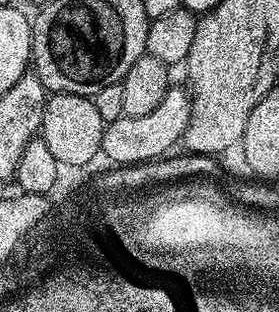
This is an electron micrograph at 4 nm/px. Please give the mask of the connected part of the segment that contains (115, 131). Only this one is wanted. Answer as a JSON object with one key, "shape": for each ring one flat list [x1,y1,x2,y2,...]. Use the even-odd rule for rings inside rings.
{"shape":[[169,87,166,95,162,95,162,103,158,103,158,107,150,111,150,115,123,116,117,121,107,122,102,135,100,153,108,156,112,165,137,165,171,154,181,144,191,110,192,98,189,90,184,87]]}

